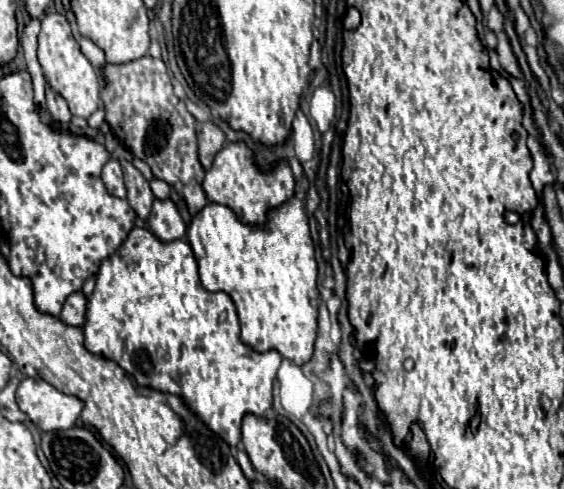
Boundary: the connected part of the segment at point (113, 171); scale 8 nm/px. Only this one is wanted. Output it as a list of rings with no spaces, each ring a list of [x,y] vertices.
[[[111,158],[105,166],[103,166],[103,172],[101,172],[101,180],[105,184],[105,188],[109,190],[111,196],[119,196],[119,198],[125,198],[125,184],[123,184],[123,172],[121,172],[121,164],[119,160]]]

